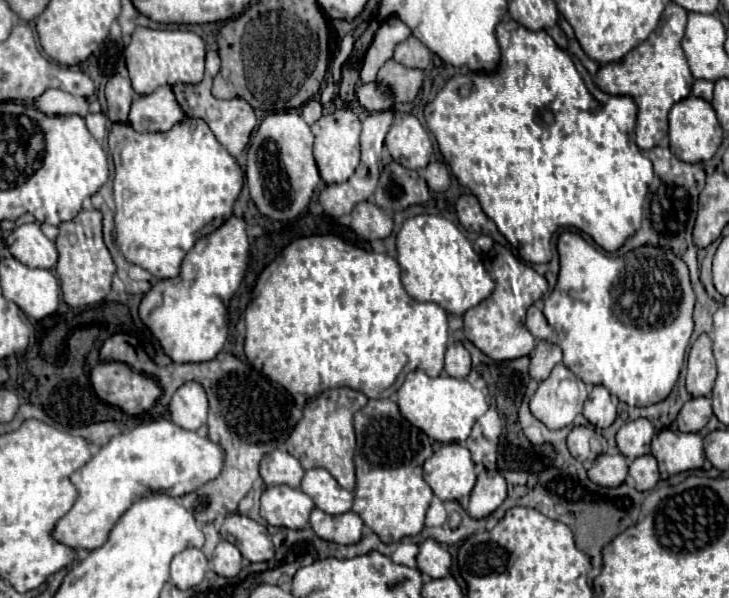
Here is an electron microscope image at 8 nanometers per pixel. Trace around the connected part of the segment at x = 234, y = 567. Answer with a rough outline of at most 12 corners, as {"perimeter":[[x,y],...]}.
{"perimeter":[[222,540],[210,568],[224,578],[240,572],[240,550]]}

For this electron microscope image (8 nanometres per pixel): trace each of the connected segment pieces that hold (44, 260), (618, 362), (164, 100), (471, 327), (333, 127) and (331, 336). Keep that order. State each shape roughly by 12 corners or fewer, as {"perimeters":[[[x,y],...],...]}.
{"perimeters":[[[36,222],[18,226],[6,244],[28,268],[52,268],[56,244]],[[558,238],[544,302],[566,368],[666,400],[694,328],[688,267]],[[170,86],[132,102],[136,132],[166,132],[184,118]],[[498,244],[484,262],[496,288],[464,314],[492,360],[528,356],[526,310],[548,282]],[[350,108],[312,124],[326,184],[346,182],[360,162],[360,118]],[[338,236],[288,244],[246,358],[294,405],[440,376],[448,314]]]}

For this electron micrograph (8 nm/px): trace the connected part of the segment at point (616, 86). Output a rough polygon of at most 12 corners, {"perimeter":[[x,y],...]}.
{"perimeter":[[670,2],[658,28],[596,84],[638,106],[636,146],[668,134],[694,78],[680,46],[688,12]]}

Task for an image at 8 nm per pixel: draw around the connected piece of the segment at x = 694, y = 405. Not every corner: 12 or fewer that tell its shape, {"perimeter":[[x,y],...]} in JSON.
{"perimeter":[[710,398],[688,400],[678,414],[680,432],[700,432],[712,416]]}

